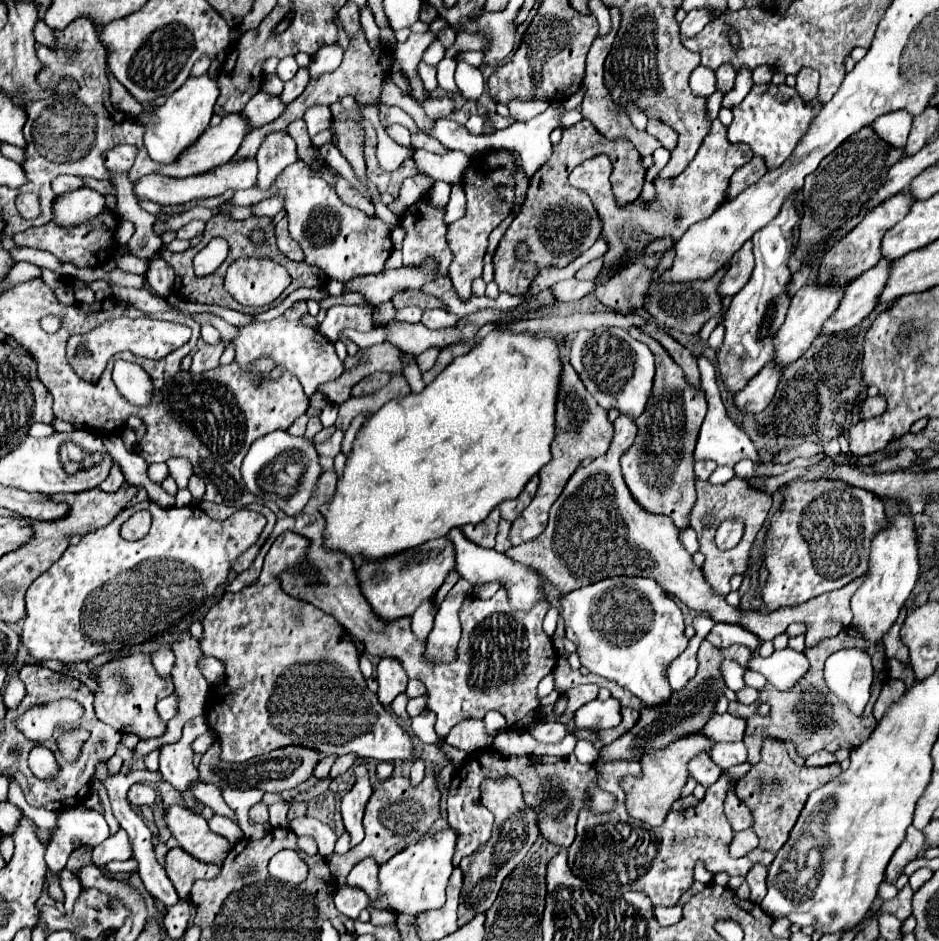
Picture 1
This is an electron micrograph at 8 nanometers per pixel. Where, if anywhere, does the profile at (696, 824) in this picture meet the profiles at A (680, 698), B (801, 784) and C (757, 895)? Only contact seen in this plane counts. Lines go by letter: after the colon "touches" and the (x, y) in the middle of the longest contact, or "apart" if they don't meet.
A: touches (617, 760)
B: touches (766, 850)
C: touches (755, 863)

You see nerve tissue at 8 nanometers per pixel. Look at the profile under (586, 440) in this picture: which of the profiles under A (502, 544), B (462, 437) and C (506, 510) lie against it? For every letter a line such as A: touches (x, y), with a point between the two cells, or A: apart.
A: touches (508, 535)
B: touches (555, 416)
C: touches (531, 499)

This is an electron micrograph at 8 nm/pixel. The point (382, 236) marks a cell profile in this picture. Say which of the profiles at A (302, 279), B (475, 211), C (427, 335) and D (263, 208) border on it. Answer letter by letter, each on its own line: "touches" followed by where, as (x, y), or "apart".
A: touches (318, 267)
B: apart
C: apart
D: touches (272, 197)

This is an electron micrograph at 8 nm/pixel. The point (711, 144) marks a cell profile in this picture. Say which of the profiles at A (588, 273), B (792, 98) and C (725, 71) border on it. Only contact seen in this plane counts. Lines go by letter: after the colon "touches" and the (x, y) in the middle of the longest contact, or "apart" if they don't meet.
A: touches (601, 267)
B: touches (739, 142)
C: apart

